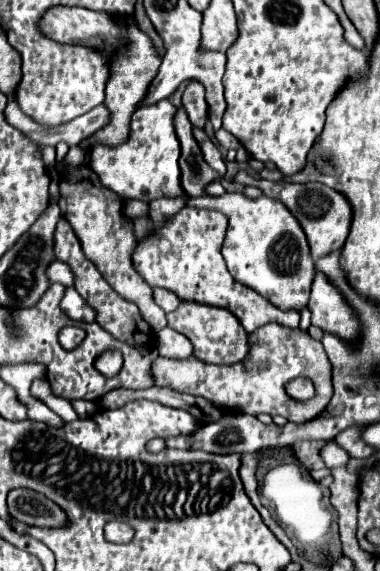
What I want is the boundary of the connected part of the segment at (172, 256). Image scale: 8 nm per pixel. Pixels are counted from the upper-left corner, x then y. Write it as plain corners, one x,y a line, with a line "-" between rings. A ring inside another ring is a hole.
186,206
160,232
154,232
138,244
134,256
136,270
152,288
158,286
172,290
182,302
198,302
230,310
248,332
254,332
270,322
286,328
298,328
298,312
282,312
274,304
268,304
268,300
264,300
258,292
230,276
220,254
226,230
228,218
222,212

